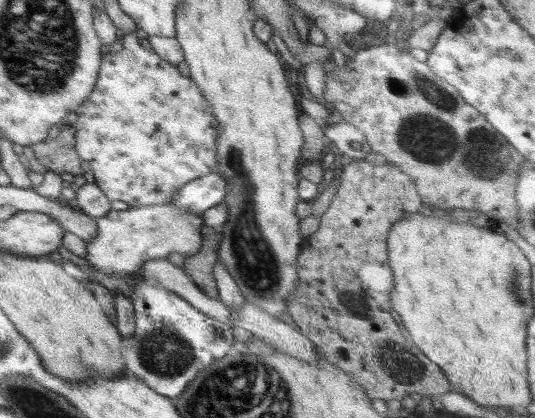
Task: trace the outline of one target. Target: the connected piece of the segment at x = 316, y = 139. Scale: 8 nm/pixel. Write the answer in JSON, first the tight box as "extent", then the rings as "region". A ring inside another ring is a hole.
{"extent":[299,114,328,163],"region":[[[300,114],[299,129],[304,137],[301,149],[301,159],[305,163],[321,162],[324,157],[324,147],[328,145],[328,138],[321,128],[320,121],[314,117]]]}

